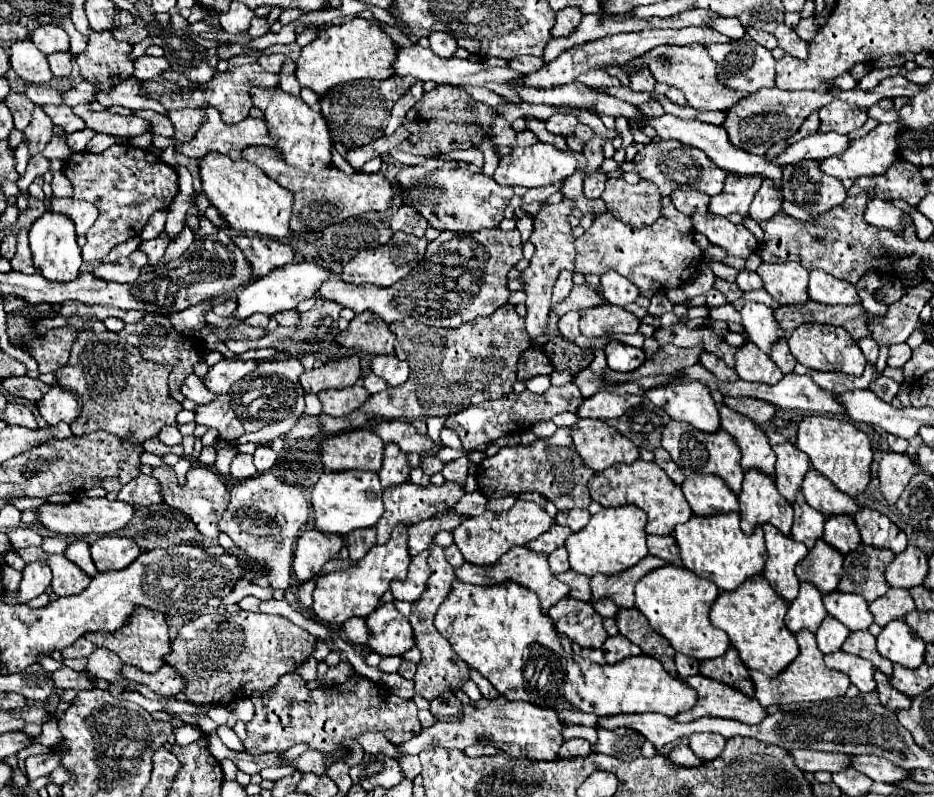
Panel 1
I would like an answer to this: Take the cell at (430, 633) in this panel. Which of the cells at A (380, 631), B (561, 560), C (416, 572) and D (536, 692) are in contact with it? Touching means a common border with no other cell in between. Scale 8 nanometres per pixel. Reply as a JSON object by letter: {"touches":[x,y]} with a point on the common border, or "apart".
{"A":{"touches":[413,631]},"B":"apart","C":{"touches":[428,578]},"D":{"touches":[444,636]}}

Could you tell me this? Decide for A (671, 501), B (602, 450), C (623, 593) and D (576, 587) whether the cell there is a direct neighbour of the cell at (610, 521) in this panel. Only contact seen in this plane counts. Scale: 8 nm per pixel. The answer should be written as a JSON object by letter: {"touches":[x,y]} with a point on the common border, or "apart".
{"A":{"touches":[635,506]},"B":"apart","C":{"touches":[621,571]},"D":{"touches":[580,573]}}

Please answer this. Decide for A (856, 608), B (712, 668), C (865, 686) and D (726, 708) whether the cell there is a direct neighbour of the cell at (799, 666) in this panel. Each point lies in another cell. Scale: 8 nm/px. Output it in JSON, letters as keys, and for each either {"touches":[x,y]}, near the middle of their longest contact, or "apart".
{"A":"apart","B":{"touches":[753,683]},"C":{"touches":[835,669]},"D":{"touches":[759,703]}}

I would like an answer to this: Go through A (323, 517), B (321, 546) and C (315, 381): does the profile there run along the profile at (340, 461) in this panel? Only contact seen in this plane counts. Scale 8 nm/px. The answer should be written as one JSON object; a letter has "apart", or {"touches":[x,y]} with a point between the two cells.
{"A":{"touches":[352,469]},"B":"apart","C":"apart"}

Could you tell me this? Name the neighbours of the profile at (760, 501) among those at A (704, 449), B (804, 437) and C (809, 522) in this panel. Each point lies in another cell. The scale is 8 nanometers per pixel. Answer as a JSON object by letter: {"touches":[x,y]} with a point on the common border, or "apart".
{"A":{"touches":[741,484]},"B":"apart","C":{"touches":[792,520]}}

